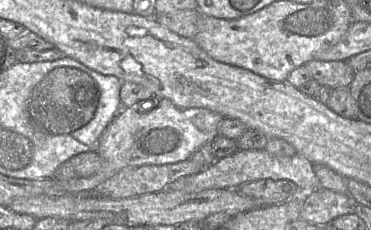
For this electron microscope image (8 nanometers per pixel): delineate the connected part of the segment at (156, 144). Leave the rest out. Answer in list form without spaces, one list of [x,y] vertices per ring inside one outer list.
[[[161,98],[158,106],[148,113],[139,113],[132,107],[120,108],[120,113],[112,120],[101,135],[95,149],[102,159],[100,171],[84,178],[72,178],[58,181],[69,193],[92,193],[96,187],[120,170],[129,166],[166,165],[175,164],[189,159],[194,152],[211,142],[218,136],[218,126],[224,119],[218,113],[206,108],[180,109],[170,100]]]

